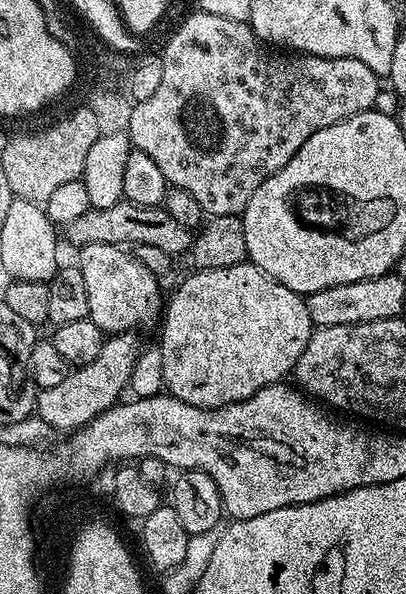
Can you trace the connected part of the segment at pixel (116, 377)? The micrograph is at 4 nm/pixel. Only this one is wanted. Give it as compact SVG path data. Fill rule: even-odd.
M135 331L118 332L105 339L102 350L94 362L73 367L66 379L58 386L46 386L36 393L35 415L52 426L57 433L71 434L106 410L110 410L121 399L128 388L128 380L134 370L134 362L142 351L142 343ZM64 432L64 433L63 433Z

